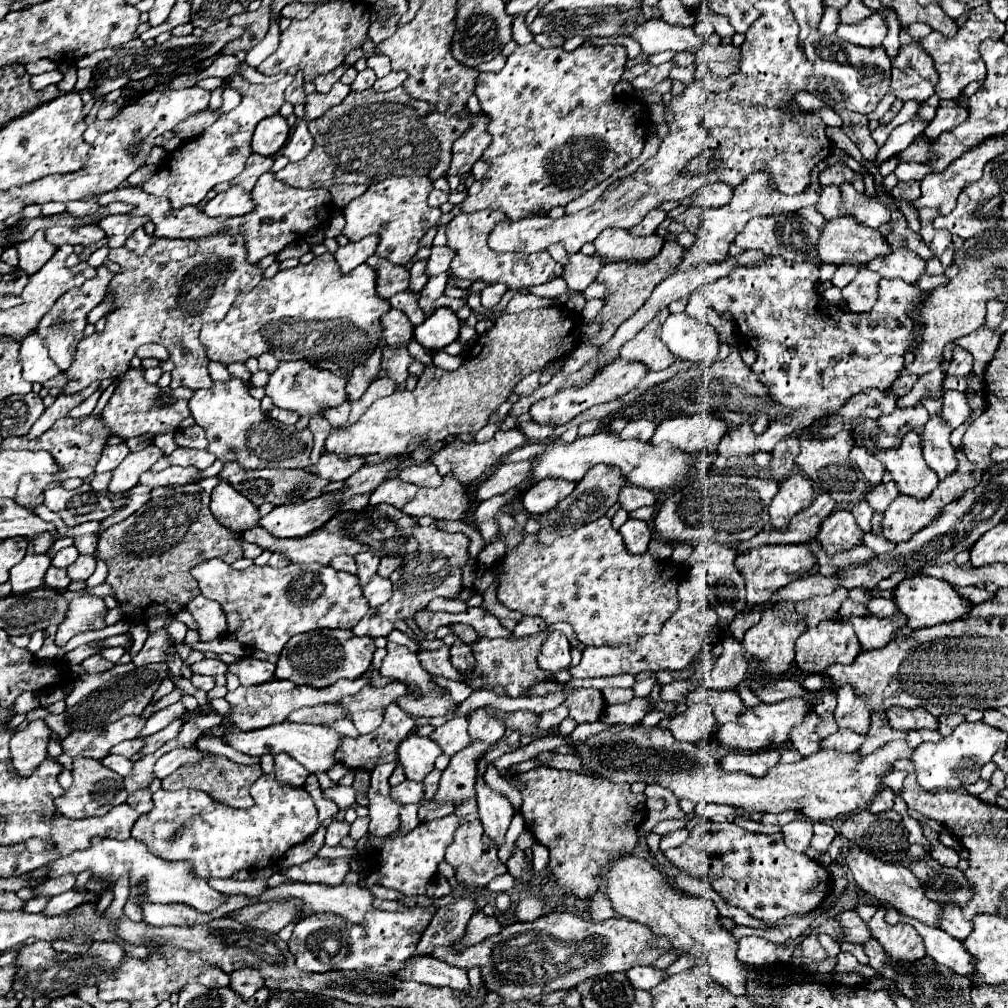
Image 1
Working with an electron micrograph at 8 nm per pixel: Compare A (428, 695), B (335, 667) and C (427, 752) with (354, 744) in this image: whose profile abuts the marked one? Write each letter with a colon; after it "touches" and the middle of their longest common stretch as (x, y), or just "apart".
A: touches (405, 711)
B: apart
C: touches (399, 744)

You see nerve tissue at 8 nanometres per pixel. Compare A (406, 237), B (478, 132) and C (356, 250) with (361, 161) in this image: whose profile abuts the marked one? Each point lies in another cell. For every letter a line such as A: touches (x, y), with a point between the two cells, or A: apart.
A: touches (401, 175)
B: touches (454, 141)
C: apart

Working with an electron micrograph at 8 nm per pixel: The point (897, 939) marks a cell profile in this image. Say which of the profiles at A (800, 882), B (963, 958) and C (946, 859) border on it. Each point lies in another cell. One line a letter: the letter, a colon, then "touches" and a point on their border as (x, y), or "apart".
A: apart
B: touches (905, 923)
C: apart

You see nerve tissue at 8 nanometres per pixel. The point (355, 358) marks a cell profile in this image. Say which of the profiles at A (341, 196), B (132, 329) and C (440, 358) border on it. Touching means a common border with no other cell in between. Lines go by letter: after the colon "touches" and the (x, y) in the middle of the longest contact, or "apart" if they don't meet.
A: apart
B: touches (219, 320)
C: apart

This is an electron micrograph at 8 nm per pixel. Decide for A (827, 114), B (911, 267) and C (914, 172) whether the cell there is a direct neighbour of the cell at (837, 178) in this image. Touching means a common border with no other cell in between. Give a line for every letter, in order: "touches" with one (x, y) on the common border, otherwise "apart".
A: apart
B: apart
C: apart

